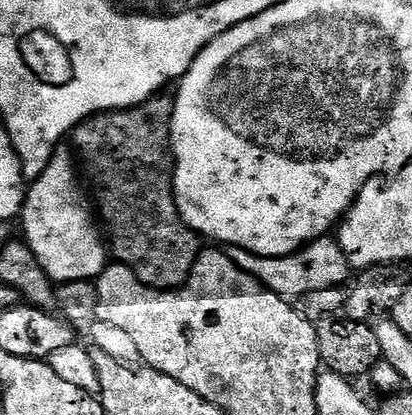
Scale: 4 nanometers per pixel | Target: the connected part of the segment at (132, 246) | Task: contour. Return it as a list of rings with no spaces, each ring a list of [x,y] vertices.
[[[163,90],[148,97],[143,104],[119,108],[116,112],[97,112],[95,116],[80,121],[72,133],[73,151],[85,183],[88,188],[90,183],[94,191],[93,203],[104,229],[109,255],[117,263],[132,268],[141,284],[159,290],[181,288],[190,276],[192,266],[198,261],[200,251],[200,237],[187,226],[174,197],[174,157],[170,143],[174,98],[173,91]]]

